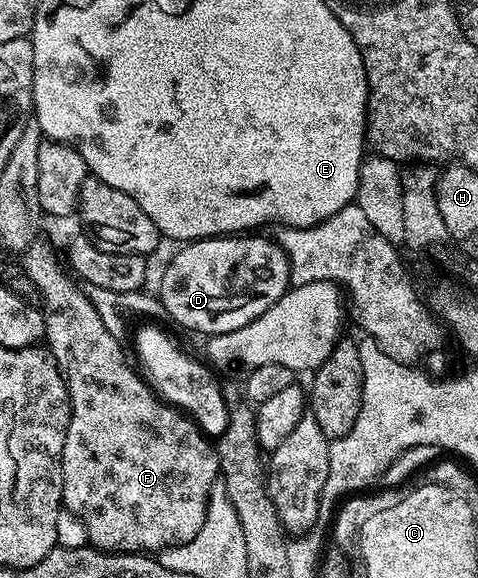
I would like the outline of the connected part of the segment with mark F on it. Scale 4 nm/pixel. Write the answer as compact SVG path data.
M37 240L24 252L25 274L45 297L45 337L47 349L65 378L71 413L61 453L64 509L70 510L85 525L88 541L106 552L157 552L194 538L203 528L209 491L219 478L217 447L181 410L154 393L132 365L125 363L125 350L87 300L80 285L61 271L57 254Z

